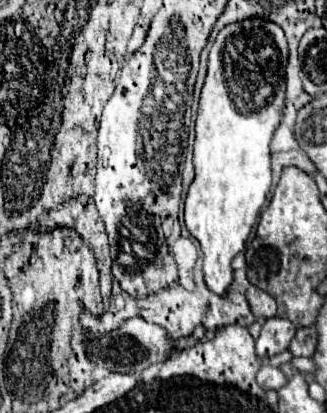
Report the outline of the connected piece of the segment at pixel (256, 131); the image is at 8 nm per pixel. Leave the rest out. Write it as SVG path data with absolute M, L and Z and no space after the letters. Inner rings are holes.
M249 19L243 23L233 23L223 27L209 53L207 79L201 91L201 103L195 123L195 133L197 133L193 145L195 179L185 199L185 227L201 245L205 283L219 297L225 297L233 285L231 263L245 249L245 241L253 229L253 223L271 187L269 143L283 115L285 65L287 65L287 41L283 29L263 19Z

